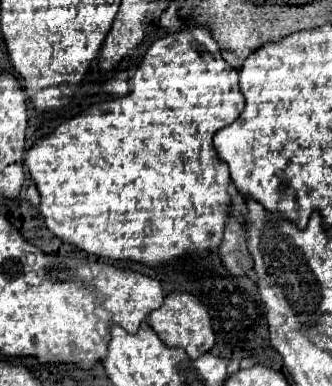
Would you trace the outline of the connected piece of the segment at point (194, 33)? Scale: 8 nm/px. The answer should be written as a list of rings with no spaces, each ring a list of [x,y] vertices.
[[[185,27],[183,31],[167,35],[149,47],[149,51],[147,51],[145,59],[141,61],[141,65],[137,67],[133,79],[129,79],[129,87],[131,87],[129,95],[117,97],[111,103],[101,103],[101,105],[97,105],[97,109],[89,109],[83,115],[67,119],[65,123],[61,123],[55,129],[55,133],[39,139],[27,151],[25,163],[27,163],[27,169],[37,185],[37,191],[41,195],[39,211],[45,219],[47,229],[55,237],[59,237],[61,241],[71,243],[71,245],[75,245],[81,251],[87,251],[91,255],[109,257],[115,261],[135,261],[135,263],[143,263],[143,265],[151,267],[151,269],[167,267],[167,265],[175,263],[179,257],[189,255],[193,251],[217,251],[221,241],[223,241],[223,229],[225,229],[227,219],[229,219],[231,195],[229,195],[227,187],[229,187],[231,179],[229,179],[227,165],[221,163],[221,159],[217,157],[217,151],[213,147],[213,135],[219,129],[223,129],[225,125],[231,125],[243,109],[243,97],[239,91],[239,71],[231,69],[225,63],[225,59],[221,59],[221,51],[207,29]]]

